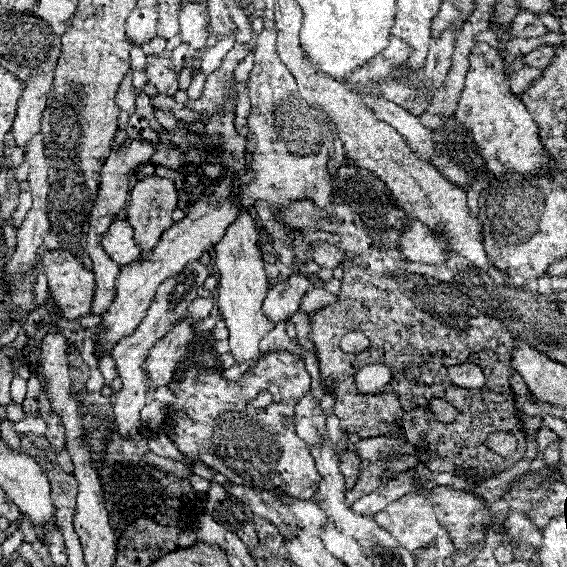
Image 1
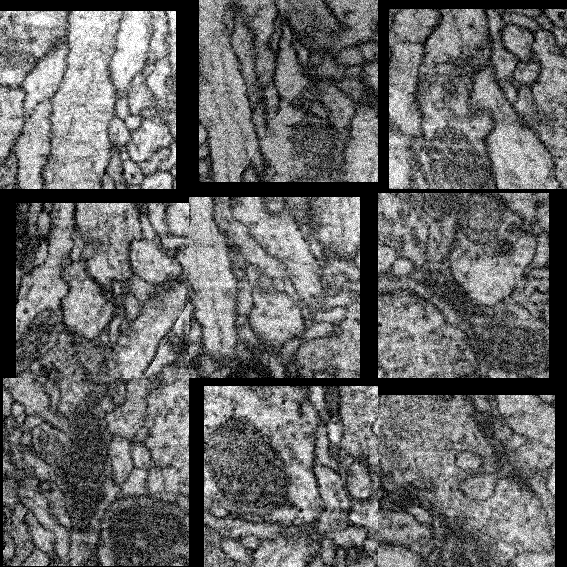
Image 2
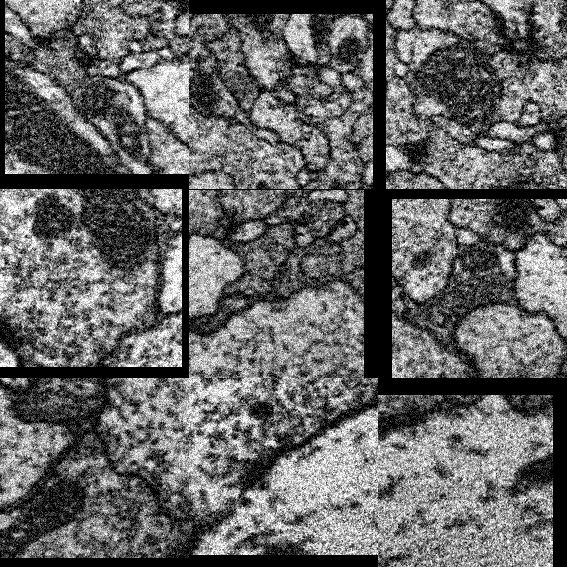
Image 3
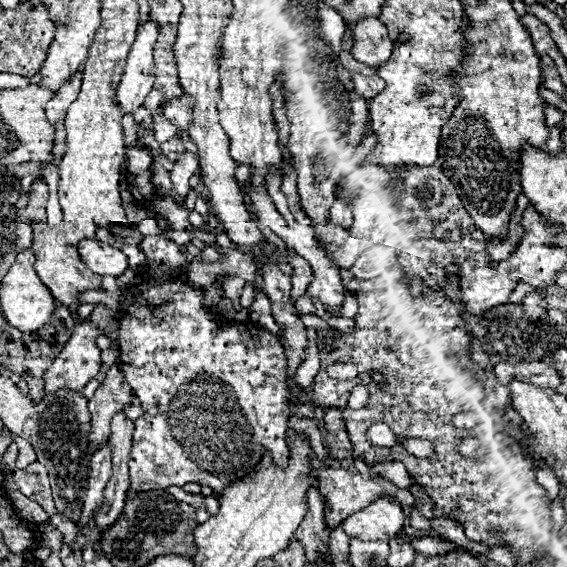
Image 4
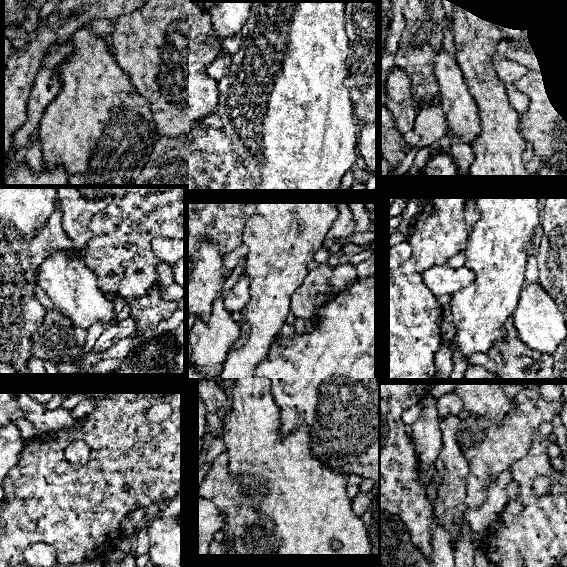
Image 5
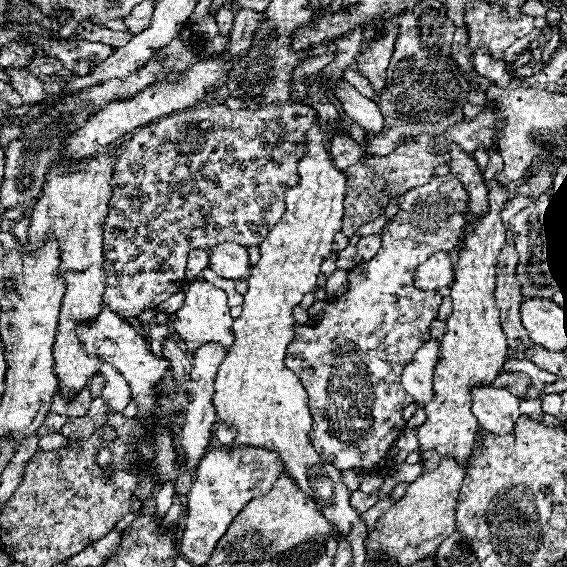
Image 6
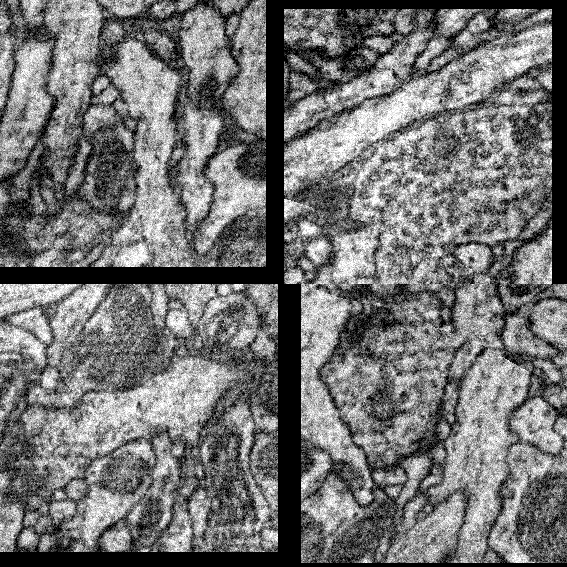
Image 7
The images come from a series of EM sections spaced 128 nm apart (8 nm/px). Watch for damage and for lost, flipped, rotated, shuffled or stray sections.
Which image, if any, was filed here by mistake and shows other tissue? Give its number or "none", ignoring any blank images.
3

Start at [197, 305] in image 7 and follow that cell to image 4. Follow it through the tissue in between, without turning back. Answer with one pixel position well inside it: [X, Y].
[89, 174]

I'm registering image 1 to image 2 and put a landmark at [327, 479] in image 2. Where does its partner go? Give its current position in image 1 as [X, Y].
[319, 447]

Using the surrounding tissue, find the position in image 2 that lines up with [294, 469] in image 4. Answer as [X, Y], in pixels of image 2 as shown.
[321, 499]

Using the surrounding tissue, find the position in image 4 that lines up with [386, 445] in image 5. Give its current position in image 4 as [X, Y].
[161, 429]

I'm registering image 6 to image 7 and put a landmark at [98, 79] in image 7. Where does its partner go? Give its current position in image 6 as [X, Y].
[100, 374]

